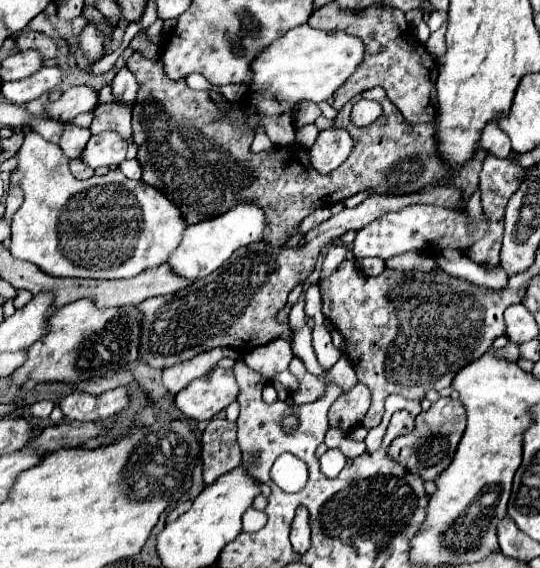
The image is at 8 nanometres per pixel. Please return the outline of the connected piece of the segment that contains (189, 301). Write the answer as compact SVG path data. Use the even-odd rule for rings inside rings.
M426 187L424 191L412 195L370 195L358 207L344 209L310 229L306 233L306 245L302 247L272 247L266 241L252 243L252 247L240 247L240 251L236 251L232 259L228 259L228 263L218 267L212 275L198 279L178 293L152 297L138 305L138 309L144 311L140 359L150 367L166 369L214 347L234 347L244 355L278 337L292 339L290 325L280 325L276 321L276 313L286 305L286 297L300 283L300 277L306 279L314 271L320 249L336 241L346 231L356 231L372 223L372 219L384 215L384 211L398 211L400 207L412 203L442 205L448 209L464 207L460 205L460 191L454 187Z

